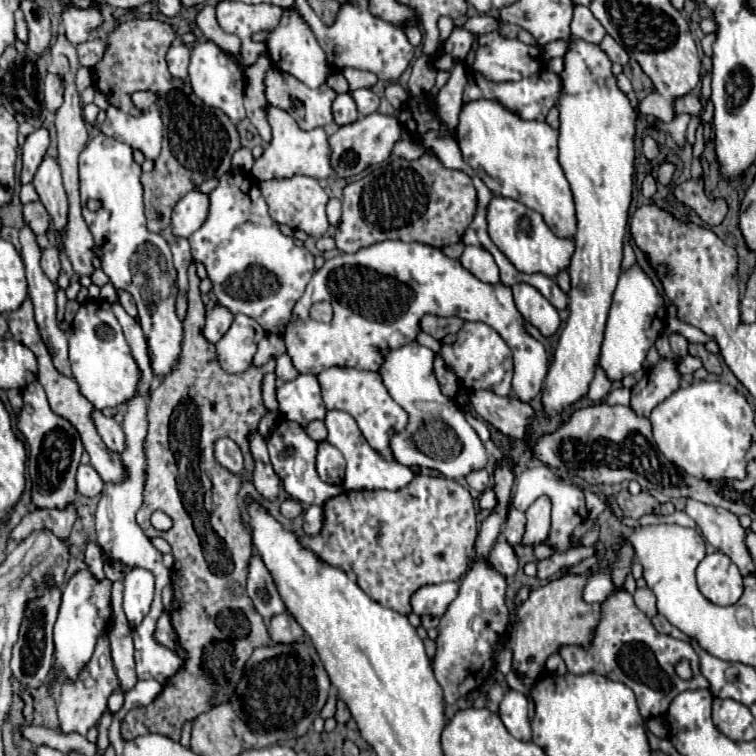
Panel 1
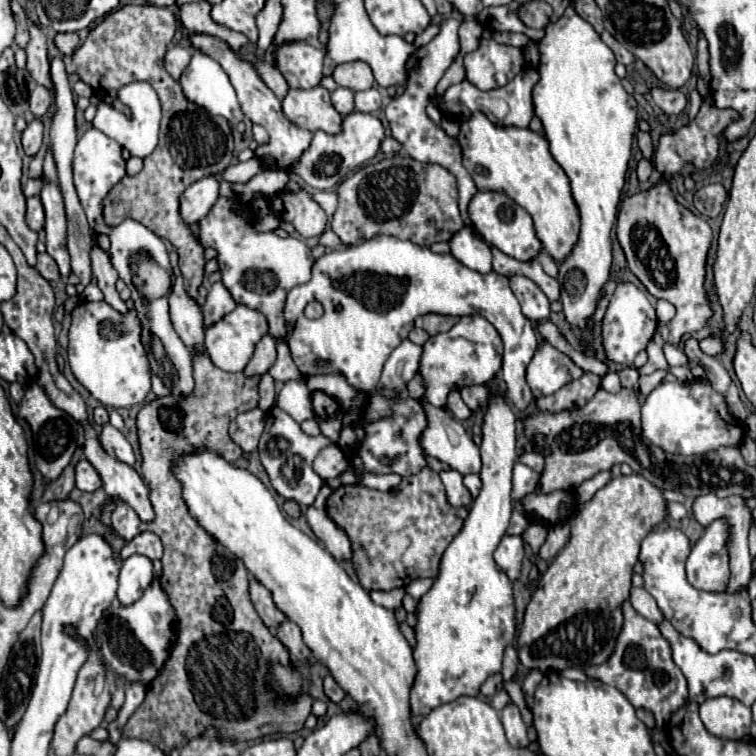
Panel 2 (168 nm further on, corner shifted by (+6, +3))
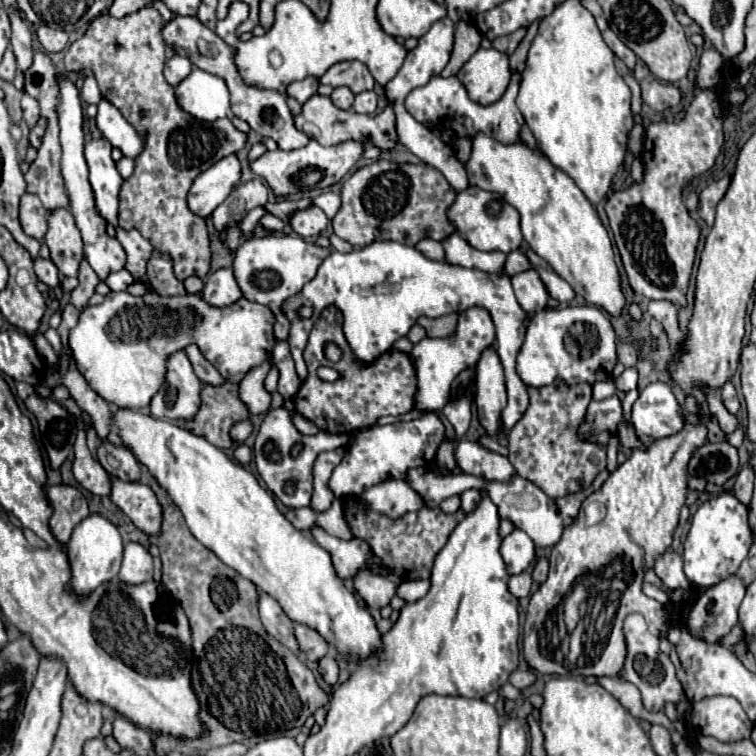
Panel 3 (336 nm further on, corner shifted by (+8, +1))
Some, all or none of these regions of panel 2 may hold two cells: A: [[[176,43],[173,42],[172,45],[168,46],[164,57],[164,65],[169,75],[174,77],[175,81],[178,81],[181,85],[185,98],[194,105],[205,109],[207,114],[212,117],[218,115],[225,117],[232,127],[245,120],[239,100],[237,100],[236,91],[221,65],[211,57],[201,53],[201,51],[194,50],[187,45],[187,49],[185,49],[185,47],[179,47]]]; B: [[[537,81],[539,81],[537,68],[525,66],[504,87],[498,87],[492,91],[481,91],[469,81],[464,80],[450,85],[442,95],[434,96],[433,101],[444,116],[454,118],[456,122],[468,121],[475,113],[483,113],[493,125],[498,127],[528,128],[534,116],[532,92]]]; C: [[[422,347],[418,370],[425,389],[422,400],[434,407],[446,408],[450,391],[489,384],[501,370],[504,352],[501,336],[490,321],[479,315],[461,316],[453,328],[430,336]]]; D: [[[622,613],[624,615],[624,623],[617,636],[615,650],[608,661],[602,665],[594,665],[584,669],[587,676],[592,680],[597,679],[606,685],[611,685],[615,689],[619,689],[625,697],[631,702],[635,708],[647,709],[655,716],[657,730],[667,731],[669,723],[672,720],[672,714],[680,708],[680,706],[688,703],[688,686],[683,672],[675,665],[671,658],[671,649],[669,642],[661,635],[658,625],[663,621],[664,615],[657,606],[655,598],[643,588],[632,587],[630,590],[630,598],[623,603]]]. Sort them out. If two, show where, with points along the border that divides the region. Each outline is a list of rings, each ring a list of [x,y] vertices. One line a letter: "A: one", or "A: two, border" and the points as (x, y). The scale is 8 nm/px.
A: two, border (194, 50), (187, 65), (178, 80)
B: one
C: one
D: two, border (629, 600), (630, 604), (640, 614), (657, 625)

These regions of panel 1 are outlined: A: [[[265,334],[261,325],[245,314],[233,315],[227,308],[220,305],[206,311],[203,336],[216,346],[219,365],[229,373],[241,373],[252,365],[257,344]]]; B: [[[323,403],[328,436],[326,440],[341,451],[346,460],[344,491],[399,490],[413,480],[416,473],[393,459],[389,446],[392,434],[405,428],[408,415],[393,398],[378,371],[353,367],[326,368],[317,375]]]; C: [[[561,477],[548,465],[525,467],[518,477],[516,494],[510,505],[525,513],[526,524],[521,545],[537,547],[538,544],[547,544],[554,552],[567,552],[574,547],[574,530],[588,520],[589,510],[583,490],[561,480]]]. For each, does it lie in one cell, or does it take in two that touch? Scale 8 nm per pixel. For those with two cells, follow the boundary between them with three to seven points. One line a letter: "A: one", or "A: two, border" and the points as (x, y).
A: two, border (234, 315), (230, 326), (214, 345)
B: two, border (326, 411), (328, 409), (346, 411), (356, 422), (366, 441), (386, 459), (392, 459)
C: two, border (525, 512), (541, 495), (545, 495), (550, 501), (549, 528), (544, 543)

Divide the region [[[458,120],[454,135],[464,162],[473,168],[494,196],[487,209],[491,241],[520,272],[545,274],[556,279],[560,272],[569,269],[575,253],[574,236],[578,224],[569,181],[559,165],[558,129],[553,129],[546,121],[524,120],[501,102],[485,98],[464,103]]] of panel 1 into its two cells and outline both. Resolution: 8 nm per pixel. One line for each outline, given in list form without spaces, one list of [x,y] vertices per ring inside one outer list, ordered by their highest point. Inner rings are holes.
[[[479,98],[466,102],[454,130],[464,162],[493,193],[518,200],[539,212],[561,238],[574,238],[577,231],[575,201],[558,159],[558,129],[546,121],[524,120],[501,102]]]
[[[494,196],[487,209],[487,222],[491,241],[520,272],[529,275],[545,274],[556,279],[560,272],[569,269],[575,253],[574,238],[556,236],[539,212],[525,207],[525,204],[513,198]]]

